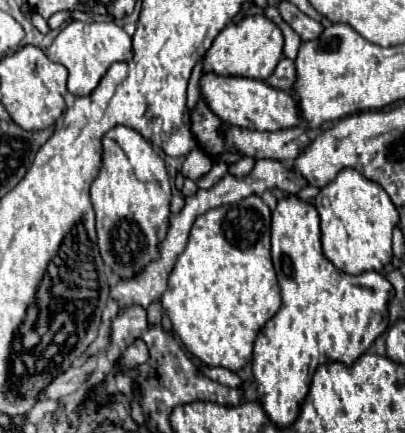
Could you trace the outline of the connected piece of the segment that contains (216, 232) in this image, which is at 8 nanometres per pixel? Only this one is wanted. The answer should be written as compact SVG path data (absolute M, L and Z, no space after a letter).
M251 195L235 205L215 207L195 219L189 243L169 275L161 305L185 347L205 365L225 367L237 373L251 361L257 333L281 307L281 291L271 263L271 211L261 197Z

